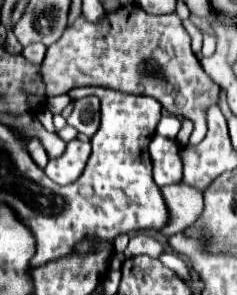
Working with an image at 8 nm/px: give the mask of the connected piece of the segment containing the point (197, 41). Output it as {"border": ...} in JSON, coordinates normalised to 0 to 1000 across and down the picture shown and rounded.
{"border":[[[802,64],[772,68],[772,88],[802,119],[806,163],[814,176],[840,176],[857,153],[857,119],[848,105],[823,88],[823,81],[810,71],[802,71]]]}

